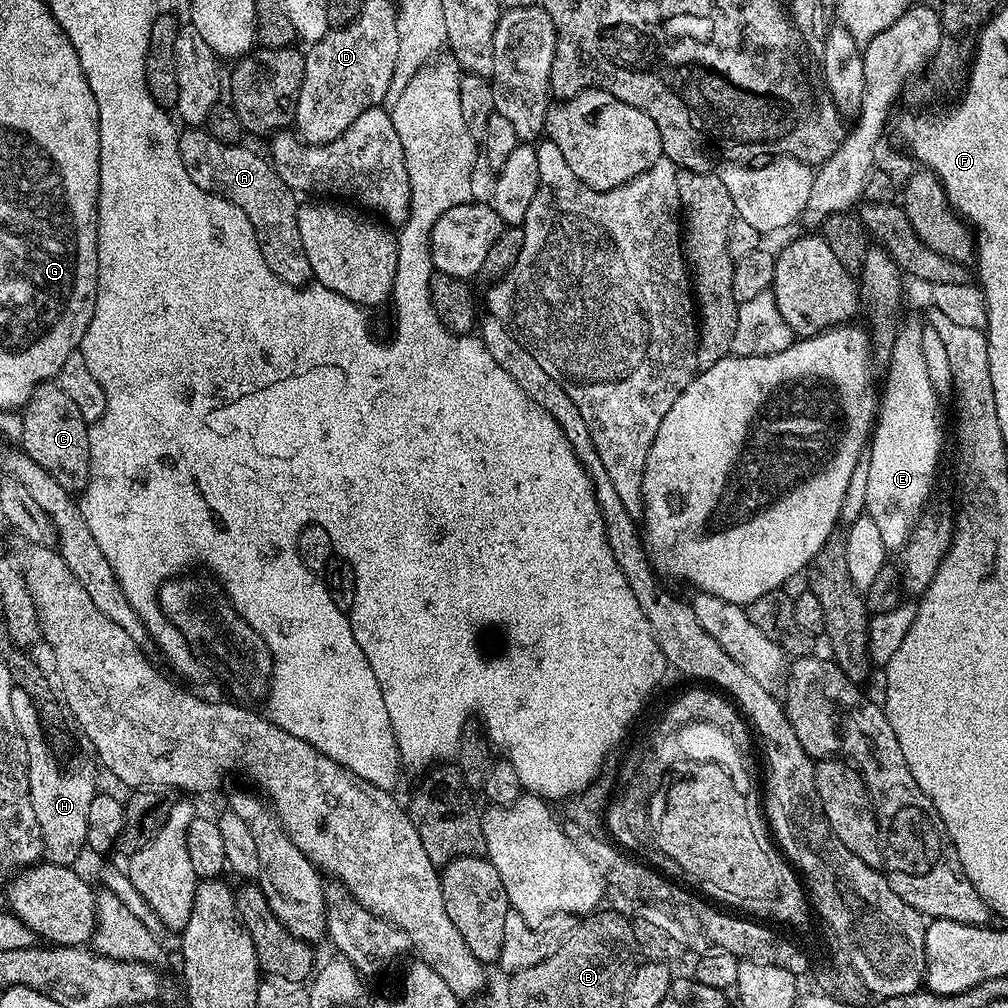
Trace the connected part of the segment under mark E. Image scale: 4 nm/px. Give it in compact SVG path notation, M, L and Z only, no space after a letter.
M905 279L900 285L903 303L908 304L909 312L904 321L896 328L896 337L892 340L892 353L888 356L888 382L882 386L882 403L879 405L876 422L866 449L866 459L870 462L870 474L866 485L867 516L874 518L878 531L882 533L882 542L889 553L896 554L903 549L912 536L912 532L925 515L924 506L932 492L932 483L936 480L936 467L940 464L940 451L944 448L944 420L940 417L941 393L930 382L930 373L926 371L926 358L922 355L922 334L926 327L928 309L933 307L932 287L918 279Z

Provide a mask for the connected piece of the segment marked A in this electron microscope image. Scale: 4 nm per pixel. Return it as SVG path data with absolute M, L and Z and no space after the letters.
M192 126L184 131L179 133L179 138L180 157L182 166L186 166L186 174L190 174L192 181L202 190L214 192L244 211L246 218L250 218L250 226L254 226L256 241L262 250L262 258L266 258L266 266L270 266L270 270L278 274L278 278L282 278L284 284L307 285L312 280L312 271L310 270L310 258L306 258L306 250L302 250L302 234L298 234L297 193L288 188L286 182L282 182L275 167L265 157L264 161L258 153L251 152L250 149L240 144L218 142L200 126Z

